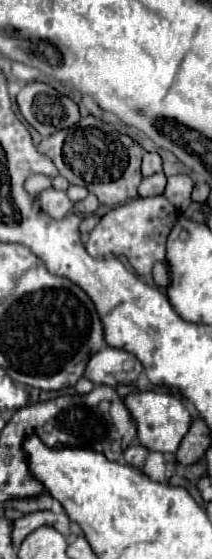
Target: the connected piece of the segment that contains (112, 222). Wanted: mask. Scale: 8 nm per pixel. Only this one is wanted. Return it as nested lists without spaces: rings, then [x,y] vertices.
[[[137,197],[125,205],[111,209],[91,231],[87,241],[87,251],[93,257],[125,255],[133,269],[147,277],[151,275],[155,261],[165,261],[165,239],[177,221],[177,209],[163,197]]]

